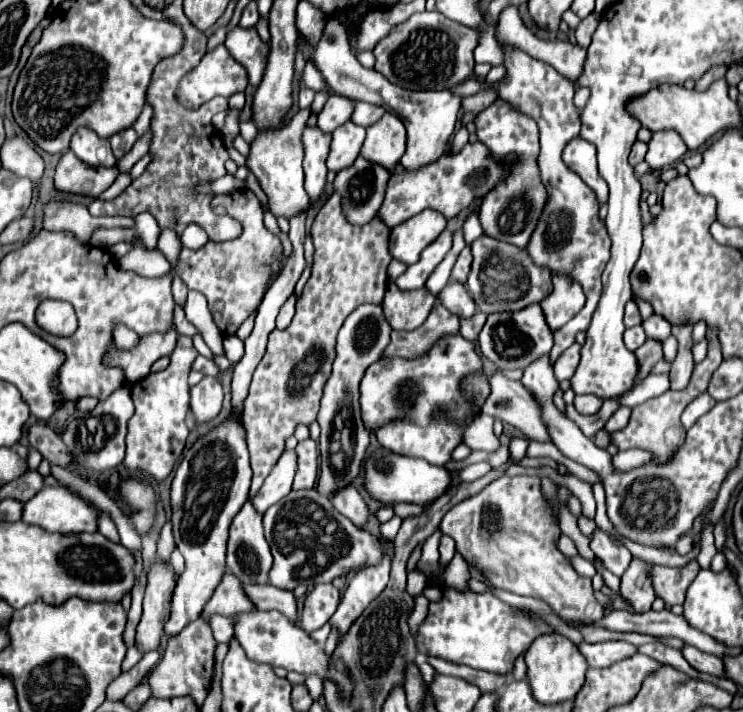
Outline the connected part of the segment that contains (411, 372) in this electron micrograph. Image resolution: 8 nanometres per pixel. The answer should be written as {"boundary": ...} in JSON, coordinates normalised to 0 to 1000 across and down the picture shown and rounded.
{"boundary":[[[622,469],[587,478],[573,497],[555,506],[511,503],[493,520],[485,537],[487,593],[498,607],[506,607],[525,590],[552,590],[563,598],[573,598],[584,590],[587,579],[598,579],[603,590],[627,604],[641,581],[641,553],[630,553],[622,545],[622,534],[635,525],[651,525],[649,500],[641,494],[641,483]]]}

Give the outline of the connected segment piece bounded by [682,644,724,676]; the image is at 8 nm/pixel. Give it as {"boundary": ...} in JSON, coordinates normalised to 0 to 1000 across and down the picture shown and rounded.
{"boundary":[[[926,904],[918,910],[918,921],[921,921],[923,930],[926,930],[934,941],[939,941],[939,944],[958,947],[958,949],[974,949],[972,927],[969,927],[966,921],[958,921],[958,919],[942,916],[939,910],[926,907]]]}

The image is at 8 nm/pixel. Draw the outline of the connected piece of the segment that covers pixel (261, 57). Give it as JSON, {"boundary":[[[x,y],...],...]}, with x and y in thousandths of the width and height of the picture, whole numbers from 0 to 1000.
{"boundary":[[[312,39],[304,51],[301,65],[312,76],[315,84],[331,93],[334,110],[339,121],[347,121],[355,104],[361,65],[350,56],[345,39]]]}

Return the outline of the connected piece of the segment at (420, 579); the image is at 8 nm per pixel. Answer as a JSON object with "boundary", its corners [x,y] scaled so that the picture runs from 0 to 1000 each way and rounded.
{"boundary":[[[549,803],[549,820],[546,820],[546,831],[552,837],[563,837],[571,826],[573,826],[573,809],[565,803]]]}

